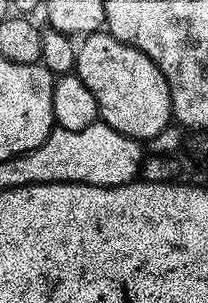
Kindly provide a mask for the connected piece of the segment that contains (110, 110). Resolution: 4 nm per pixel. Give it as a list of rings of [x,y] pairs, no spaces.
[[[106,30],[91,32],[79,41],[74,74],[78,78],[82,78],[82,82],[86,82],[86,86],[89,88],[90,94],[94,94],[94,98],[98,98],[100,120],[109,124],[114,130],[118,130],[118,134],[126,134],[141,142],[151,142],[154,134],[162,134],[162,130],[173,123],[170,90],[162,70],[158,70],[155,62],[142,50],[122,42]]]

